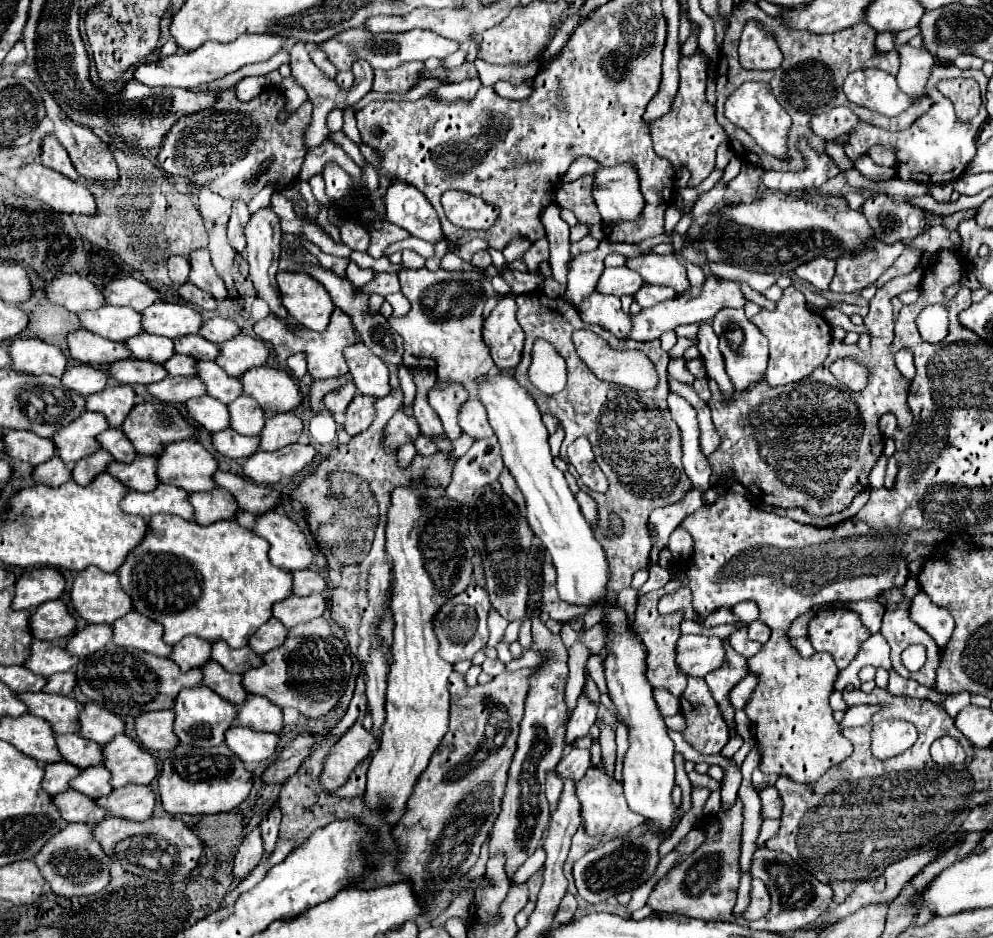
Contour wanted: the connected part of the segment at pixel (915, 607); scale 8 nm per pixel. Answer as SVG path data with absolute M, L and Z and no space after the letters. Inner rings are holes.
M919 592L911 600L911 620L925 628L927 634L939 644L939 648L947 646L955 626L953 616L949 614L949 610L933 604L925 592Z

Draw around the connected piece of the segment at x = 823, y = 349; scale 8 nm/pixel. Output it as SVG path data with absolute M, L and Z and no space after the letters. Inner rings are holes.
M789 286L783 290L783 298L777 302L777 308L773 312L761 310L755 318L751 318L751 322L755 322L769 340L769 364L765 378L771 386L799 382L807 378L817 366L821 366L827 358L831 328L821 314L808 310L805 303L805 296L797 288Z

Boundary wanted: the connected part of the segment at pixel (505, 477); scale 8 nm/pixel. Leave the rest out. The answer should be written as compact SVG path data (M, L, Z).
M506 467L503 469L503 472L501 472L499 482L501 482L501 486L503 486L503 492L507 492L507 494L515 500L515 504L519 506L519 510L523 510L523 506L525 506L525 498L523 498L523 494L521 494L521 490L519 490L515 478L511 476L511 472L509 472Z

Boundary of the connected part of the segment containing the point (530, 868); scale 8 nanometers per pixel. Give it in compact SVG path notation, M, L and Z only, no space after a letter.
M539 846L537 850L535 850L535 854L517 870L517 874L515 874L515 882L517 884L523 884L523 882L527 882L541 866L543 866L543 862L545 862L545 848L543 846Z

